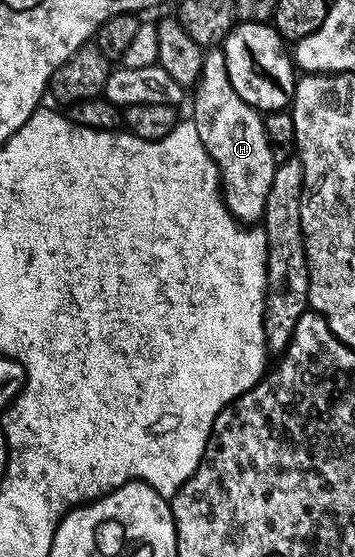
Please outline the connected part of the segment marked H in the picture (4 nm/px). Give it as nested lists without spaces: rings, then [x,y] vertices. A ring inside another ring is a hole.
[[[211,48],[203,55],[203,67],[199,83],[193,87],[195,94],[195,115],[193,121],[201,136],[201,144],[209,152],[219,170],[219,180],[223,191],[223,203],[237,221],[244,224],[255,224],[262,219],[265,212],[265,200],[269,200],[269,187],[273,184],[273,172],[276,160],[269,148],[269,140],[265,140],[265,128],[260,111],[249,105],[241,96],[237,96],[237,88],[229,84],[229,72],[225,68],[225,56],[222,49]]]

